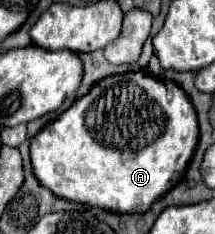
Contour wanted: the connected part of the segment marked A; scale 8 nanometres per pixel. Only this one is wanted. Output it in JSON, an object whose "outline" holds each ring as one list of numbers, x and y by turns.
{"outline":[[138,70,112,74,96,82,86,96,76,100,60,118,46,124,32,138,30,156,38,182,58,198,120,214,144,214,152,202,170,192,172,186,184,178,196,144,198,118,188,94,170,80,156,80]]}

